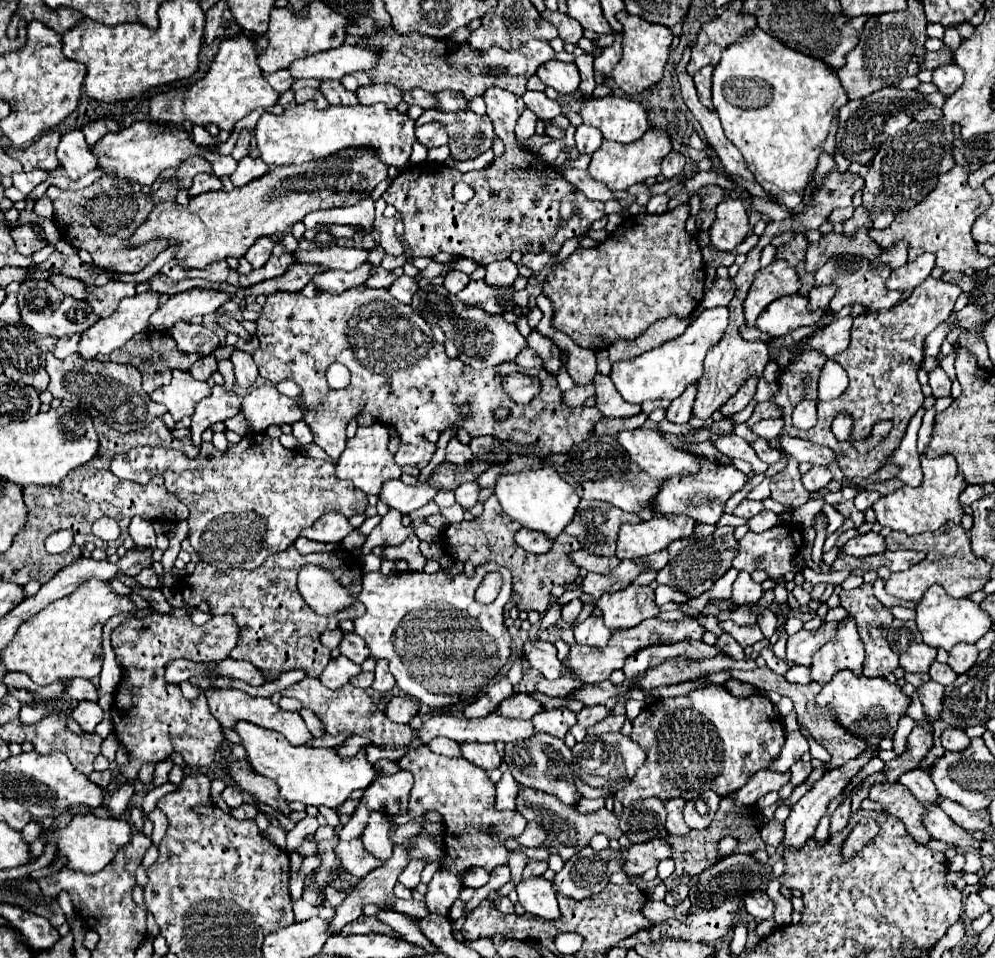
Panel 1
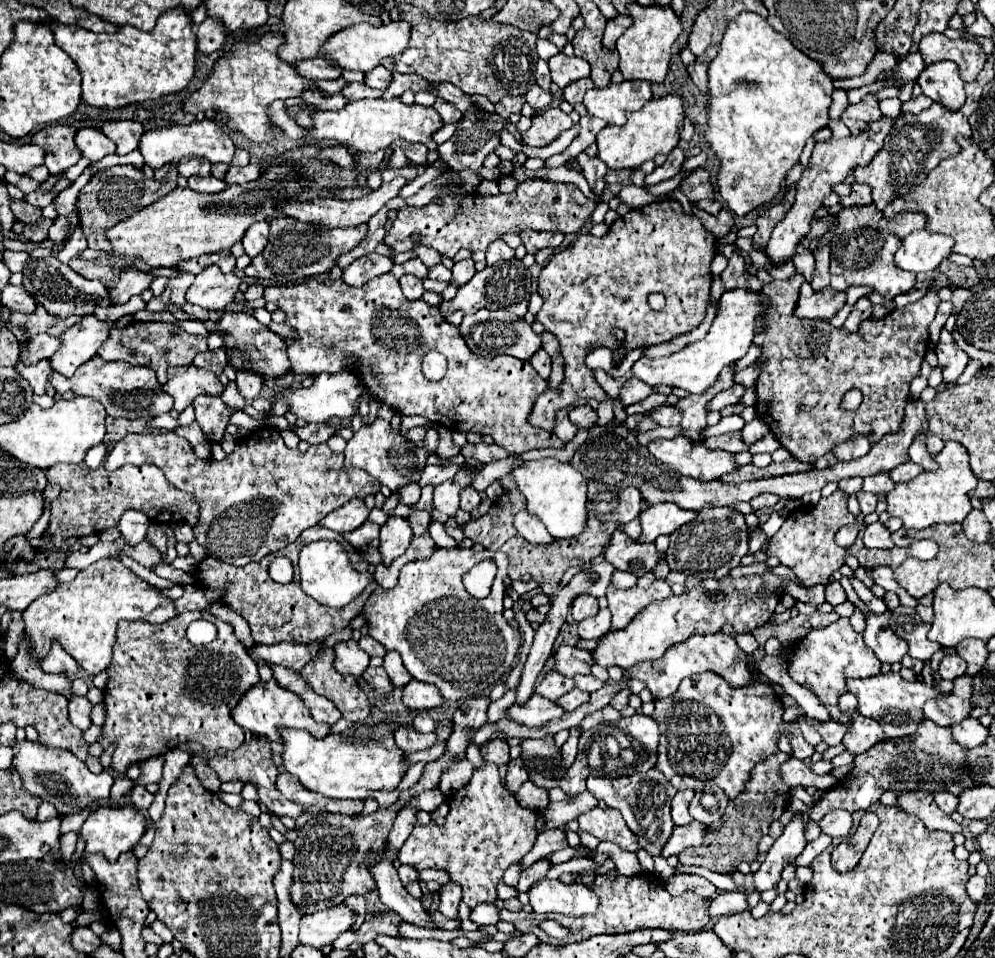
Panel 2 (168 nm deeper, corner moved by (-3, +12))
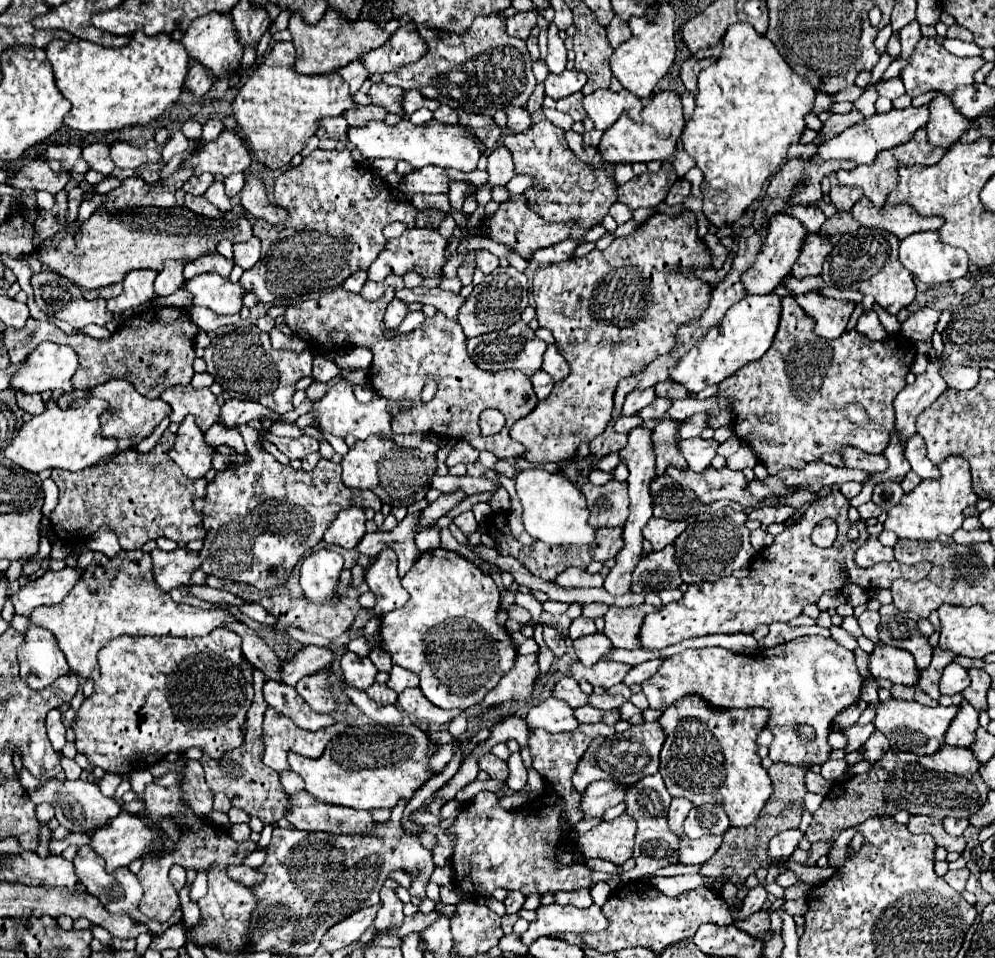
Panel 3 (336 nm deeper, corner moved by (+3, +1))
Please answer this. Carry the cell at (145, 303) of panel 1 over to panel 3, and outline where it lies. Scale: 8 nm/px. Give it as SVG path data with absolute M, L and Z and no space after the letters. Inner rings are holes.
M44 341L26 357L24 367L14 373L10 389L22 393L44 393L54 389L72 391L70 377L76 367L78 357L72 347Z

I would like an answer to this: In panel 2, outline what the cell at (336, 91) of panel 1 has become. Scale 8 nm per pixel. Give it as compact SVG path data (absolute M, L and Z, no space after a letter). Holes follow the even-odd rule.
M352 82L342 88L342 96L346 100L360 100L360 98L380 98L382 90L374 90L362 82Z

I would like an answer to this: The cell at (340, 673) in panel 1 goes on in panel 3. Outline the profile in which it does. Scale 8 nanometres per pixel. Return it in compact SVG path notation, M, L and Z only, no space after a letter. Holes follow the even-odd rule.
M348 651L340 659L340 667L342 667L342 673L344 673L344 681L348 685L360 689L360 691L368 689L376 681L378 669L374 667L374 663L368 657L358 657L358 655Z

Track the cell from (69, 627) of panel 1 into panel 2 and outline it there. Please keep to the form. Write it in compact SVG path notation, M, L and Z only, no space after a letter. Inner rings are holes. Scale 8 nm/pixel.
M104 558L96 564L92 564L86 570L80 570L78 576L68 582L68 584L60 584L56 590L52 590L50 594L44 594L42 598L36 598L36 602L32 602L24 612L22 612L22 620L24 620L24 638L30 642L30 650L28 656L36 662L40 662L40 658L44 658L48 654L48 642L58 642L78 664L82 670L86 670L88 674L98 674L102 670L108 668L108 662L112 660L112 646L116 640L116 624L118 620L148 620L152 624L162 624L170 618L174 618L174 602L170 598L160 596L148 582L144 582L140 576L136 576L132 570L128 570L120 558Z

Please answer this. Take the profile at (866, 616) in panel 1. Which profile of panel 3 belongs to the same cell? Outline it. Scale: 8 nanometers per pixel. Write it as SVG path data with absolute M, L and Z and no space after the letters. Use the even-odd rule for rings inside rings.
M876 647L870 655L870 671L872 677L882 677L906 687L916 687L920 675L920 669L914 665L914 657L896 647Z

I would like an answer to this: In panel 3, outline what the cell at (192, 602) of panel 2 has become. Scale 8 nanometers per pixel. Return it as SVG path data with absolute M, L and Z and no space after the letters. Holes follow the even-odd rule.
M234 621L228 625L234 633L238 633L242 637L242 649L244 649L244 657L264 673L266 681L282 681L280 679L280 661L274 655L274 651L268 647L268 643L256 633L252 631L246 623Z

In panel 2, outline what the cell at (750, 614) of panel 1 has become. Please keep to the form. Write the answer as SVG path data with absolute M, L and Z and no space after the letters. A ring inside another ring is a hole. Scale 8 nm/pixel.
M654 580L650 588L628 588L620 590L612 584L608 586L608 608L612 612L612 630L622 630L628 626L628 622L644 610L654 600L664 600L672 594L670 586L664 580Z

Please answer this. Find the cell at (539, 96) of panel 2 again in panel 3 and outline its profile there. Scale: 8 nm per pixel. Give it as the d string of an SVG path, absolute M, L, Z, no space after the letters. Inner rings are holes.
M508 107L506 111L506 117L508 117L508 129L510 131L526 131L530 125L532 125L532 117L526 109L522 107Z

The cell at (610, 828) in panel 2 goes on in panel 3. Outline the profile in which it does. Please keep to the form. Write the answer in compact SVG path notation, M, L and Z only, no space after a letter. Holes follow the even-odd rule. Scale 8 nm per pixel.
M630 815L604 821L592 831L578 837L578 847L586 859L604 859L622 865L632 857L636 825Z

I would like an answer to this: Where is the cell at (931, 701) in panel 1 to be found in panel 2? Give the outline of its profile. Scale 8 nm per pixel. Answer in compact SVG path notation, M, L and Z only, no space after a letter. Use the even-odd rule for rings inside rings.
M964 674L956 680L952 680L954 688L950 694L946 694L944 698L936 698L932 700L932 708L924 708L924 718L936 722L938 726L952 726L960 720L964 720L968 716L968 712L972 710L970 704L970 696L972 696L972 684L970 684L970 676Z

